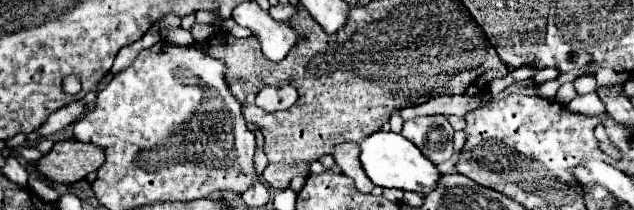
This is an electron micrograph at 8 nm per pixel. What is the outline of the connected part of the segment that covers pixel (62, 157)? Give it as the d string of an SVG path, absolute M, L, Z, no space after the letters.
M80 141L54 143L52 151L36 161L40 175L54 183L74 183L102 165L102 149Z

